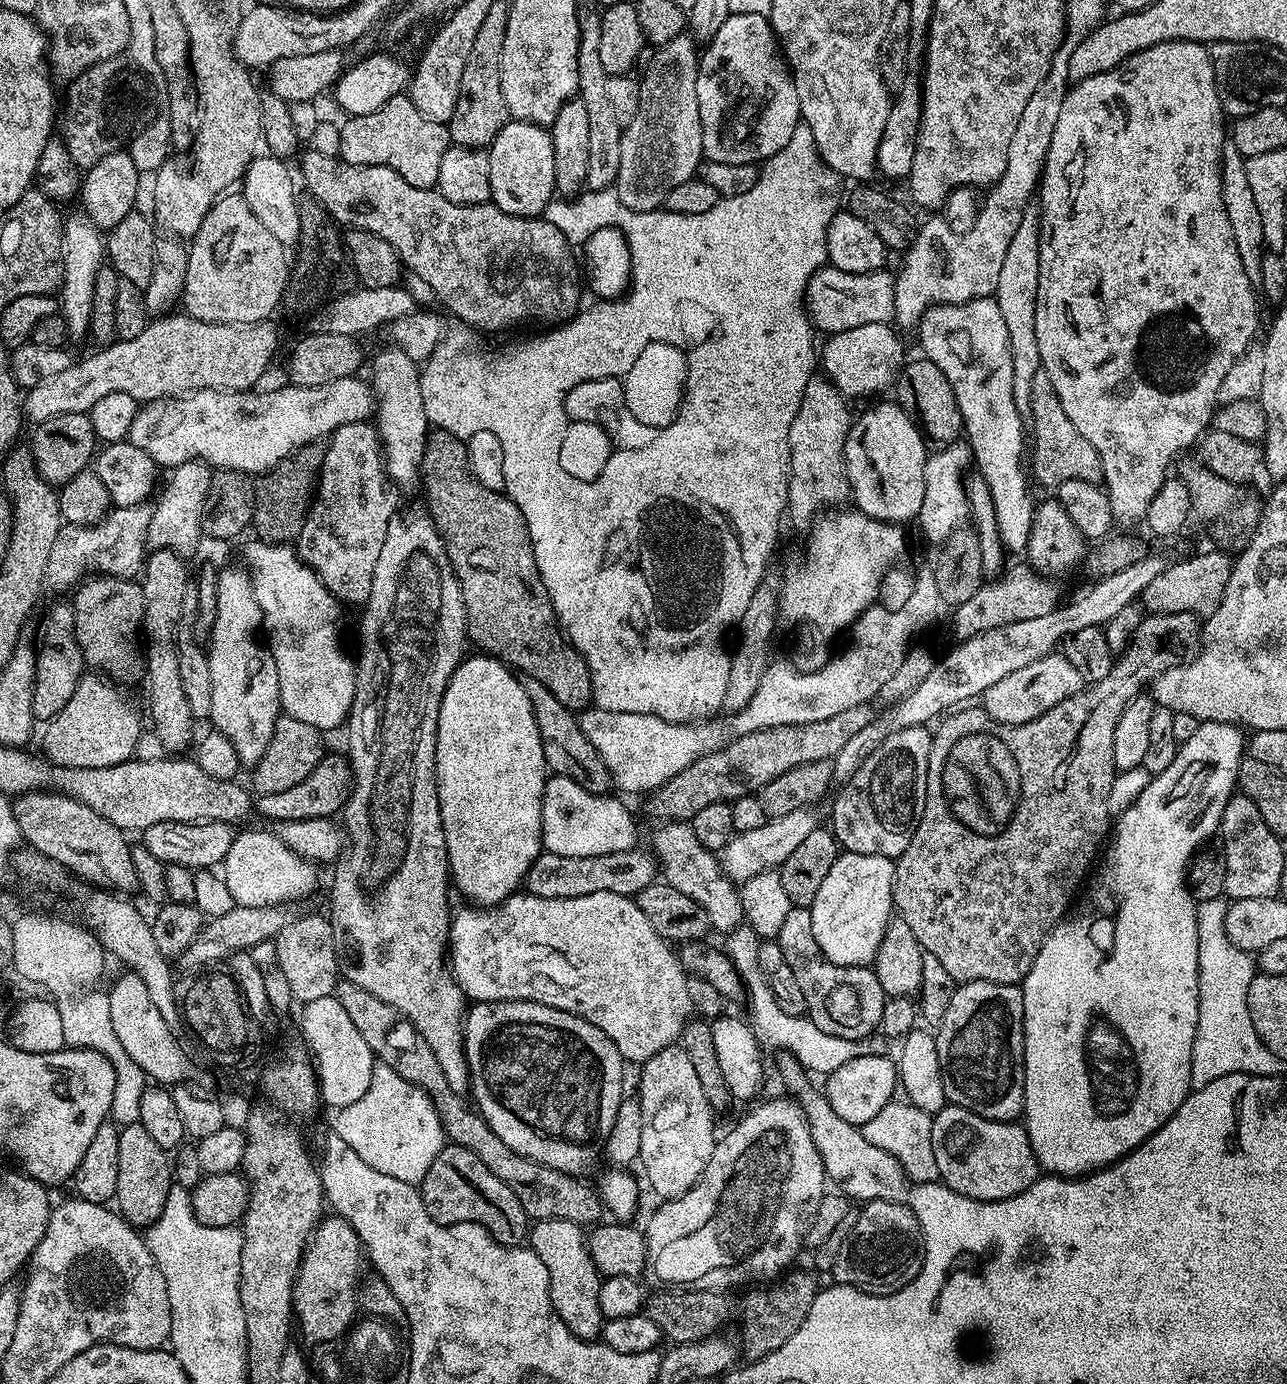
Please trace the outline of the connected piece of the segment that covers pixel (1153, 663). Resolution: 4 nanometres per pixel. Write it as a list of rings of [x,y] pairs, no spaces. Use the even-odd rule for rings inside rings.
[[[1153,612],[1145,615],[1141,624],[1133,632],[1129,644],[1123,650],[1123,657],[1130,666],[1132,684],[1136,690],[1149,683],[1168,668],[1175,668],[1196,655],[1200,650],[1202,620],[1193,612],[1178,614],[1158,614]]]

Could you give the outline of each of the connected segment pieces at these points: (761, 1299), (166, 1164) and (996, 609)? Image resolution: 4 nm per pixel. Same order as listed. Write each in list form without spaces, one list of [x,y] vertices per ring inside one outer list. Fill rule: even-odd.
[[[811,1271],[808,1272],[792,1272],[789,1276],[781,1275],[779,1279],[772,1282],[777,1282],[777,1284],[769,1283],[767,1286],[757,1287],[760,1288],[757,1292],[752,1292],[745,1298],[744,1348],[742,1344],[742,1352],[743,1355],[744,1352],[748,1355],[749,1361],[761,1360],[766,1354],[778,1350],[778,1346],[782,1346],[782,1342],[786,1342],[786,1338],[790,1338],[790,1334],[794,1334],[794,1330],[798,1330],[798,1326],[802,1326],[802,1322],[806,1322],[806,1314],[810,1314],[810,1306],[814,1306],[814,1298],[818,1291],[818,1283],[816,1284],[815,1280],[817,1277]]]
[[[139,1122],[134,1124],[125,1124],[120,1128],[120,1137],[118,1138],[118,1190],[116,1191],[115,1207],[121,1216],[137,1230],[147,1229],[148,1225],[153,1224],[158,1218],[158,1214],[162,1214],[162,1206],[166,1206],[166,1198],[170,1194],[170,1190],[174,1186],[173,1181],[173,1165],[170,1163],[169,1153],[162,1150],[162,1146],[158,1146],[158,1142],[154,1142],[154,1138],[150,1138],[150,1134],[146,1134],[146,1130],[142,1130]]]
[[[1021,562],[998,580],[989,579],[967,602],[955,605],[952,616],[952,632],[957,641],[970,638],[974,634],[982,634],[986,630],[994,630],[998,626],[1010,626],[1010,622],[1022,618],[1042,618],[1042,614],[1056,611],[1058,601],[1052,589],[1053,581],[1045,578],[1027,563]]]

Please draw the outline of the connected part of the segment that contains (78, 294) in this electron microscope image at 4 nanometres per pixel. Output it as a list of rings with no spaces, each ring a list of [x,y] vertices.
[[[76,210],[73,216],[65,215],[64,241],[62,242],[62,282],[58,293],[58,312],[68,327],[69,337],[89,335],[90,314],[94,310],[94,278],[99,268],[106,264],[106,240],[101,229],[90,222],[82,210]]]

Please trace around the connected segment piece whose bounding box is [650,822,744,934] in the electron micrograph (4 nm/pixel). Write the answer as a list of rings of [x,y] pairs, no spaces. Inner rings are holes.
[[[664,822],[652,836],[651,851],[662,869],[663,883],[674,886],[674,890],[682,890],[688,898],[694,898],[702,910],[706,910],[708,923],[721,934],[729,934],[741,926],[744,920],[744,907],[740,901],[739,887],[729,878],[720,861],[707,848],[698,842],[691,823]]]

